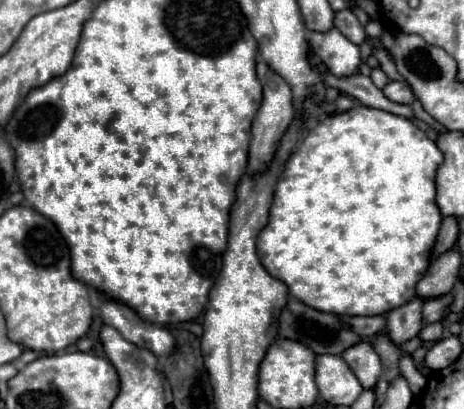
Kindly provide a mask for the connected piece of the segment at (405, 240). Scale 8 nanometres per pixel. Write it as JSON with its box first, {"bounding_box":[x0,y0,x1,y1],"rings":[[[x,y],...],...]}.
{"bounding_box":[257,107,443,315],"rings":[[[357,107],[349,109],[337,115],[329,115],[323,121],[319,121],[313,129],[307,131],[301,149],[297,149],[277,181],[273,205],[269,211],[269,223],[257,237],[257,253],[263,263],[263,267],[275,277],[281,279],[293,297],[297,297],[301,303],[317,309],[327,311],[335,315],[383,315],[395,307],[401,307],[409,303],[409,299],[415,297],[415,285],[425,273],[429,261],[431,261],[431,249],[437,239],[437,231],[441,227],[441,213],[435,203],[435,175],[437,167],[443,163],[443,153],[437,149],[435,141],[427,137],[425,131],[421,131],[417,125],[413,125],[409,119],[381,111],[371,107]]]}

